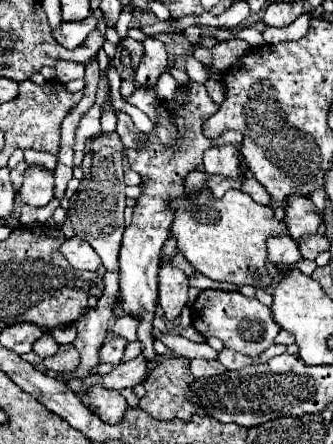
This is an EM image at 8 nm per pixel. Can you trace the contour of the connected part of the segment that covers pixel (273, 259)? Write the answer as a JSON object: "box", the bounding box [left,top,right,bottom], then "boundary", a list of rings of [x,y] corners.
{"box":[269,237,301,273],"boundary":[[[273,237],[269,239],[269,263],[279,271],[285,273],[285,269],[281,265],[295,265],[301,261],[301,253],[297,249],[297,243],[289,237]]]}

